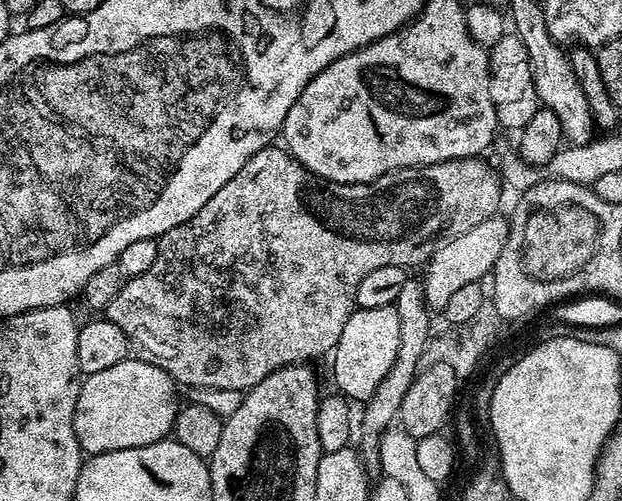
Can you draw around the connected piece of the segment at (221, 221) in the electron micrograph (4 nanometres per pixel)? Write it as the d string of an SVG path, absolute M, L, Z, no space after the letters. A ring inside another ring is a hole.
M279 145L267 146L265 150L259 150L257 154L250 156L233 178L226 180L226 184L222 184L222 188L218 188L218 192L214 192L214 196L210 196L210 200L206 200L206 204L202 204L202 208L194 212L194 216L190 216L190 220L160 235L158 256L154 260L154 265L146 272L142 272L142 276L134 276L125 281L122 292L118 292L114 300L110 300L106 317L109 322L118 324L122 332L126 332L129 343L135 349L137 346L138 349L145 350L140 352L147 355L155 366L162 367L171 376L173 383L181 387L192 386L191 388L196 390L247 392L283 366L308 364L313 361L311 358L320 358L324 353L325 357L335 350L338 336L342 336L342 328L346 328L346 320L356 296L356 289L370 273L387 266L419 267L425 257L424 245L435 234L444 234L440 236L461 234L474 228L474 224L482 224L482 220L493 217L499 211L496 209L500 206L502 181L499 173L491 165L488 167L484 160L480 156L459 158L449 162L428 160L423 164L407 166L404 170L393 170L391 174L384 174L372 182L338 184L310 176L307 168Z

